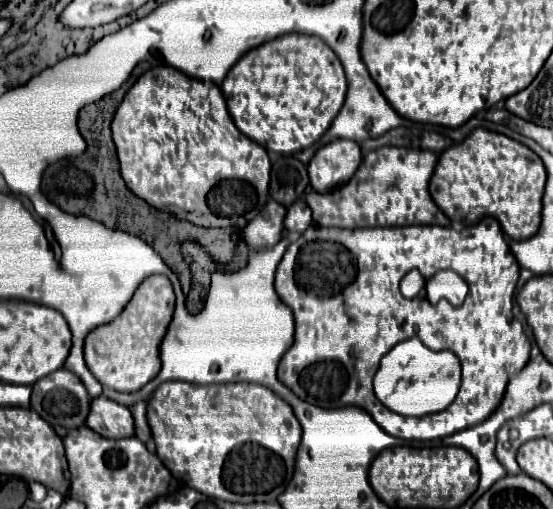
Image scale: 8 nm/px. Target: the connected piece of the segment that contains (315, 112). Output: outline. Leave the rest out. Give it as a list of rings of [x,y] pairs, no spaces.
[[[284,34],[242,56],[242,60],[230,68],[222,92],[228,112],[244,136],[262,144],[270,152],[294,154],[318,142],[340,112],[346,96],[346,76],[338,56],[324,40],[310,34]]]

